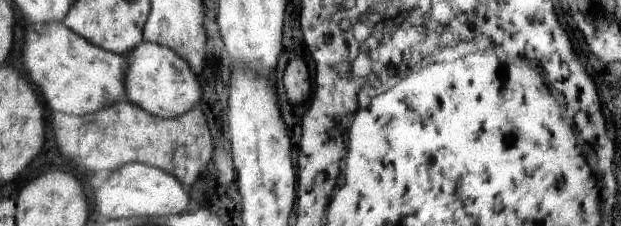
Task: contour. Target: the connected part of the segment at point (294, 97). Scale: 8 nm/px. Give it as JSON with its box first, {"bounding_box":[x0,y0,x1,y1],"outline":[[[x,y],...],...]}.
{"bounding_box":[282,58,312,106],"outline":[[[292,58],[288,62],[288,68],[282,76],[282,84],[286,89],[288,100],[294,106],[300,106],[308,100],[308,96],[312,92],[312,82],[310,82],[310,74],[308,74],[308,68],[302,58]]]}

